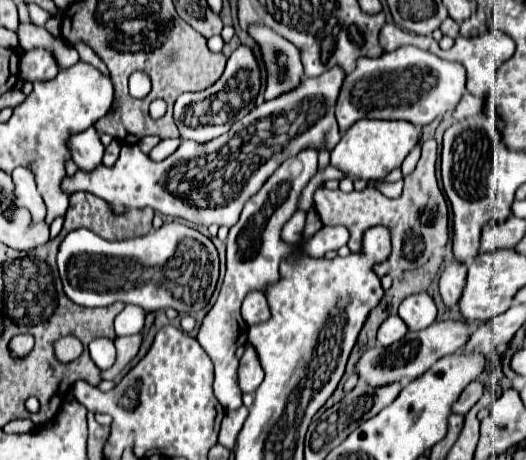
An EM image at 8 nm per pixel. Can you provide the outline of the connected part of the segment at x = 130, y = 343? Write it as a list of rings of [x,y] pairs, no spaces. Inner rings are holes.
[[[125,336],[125,338],[115,338],[115,346],[117,346],[117,362],[109,368],[101,372],[103,380],[115,380],[115,376],[121,374],[121,370],[137,356],[139,352],[139,342],[141,336]]]

